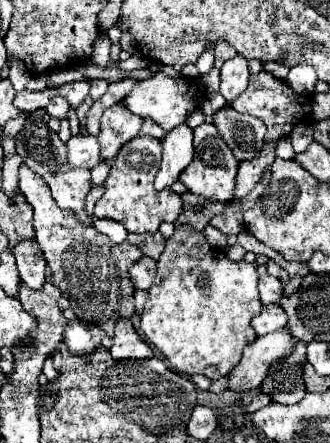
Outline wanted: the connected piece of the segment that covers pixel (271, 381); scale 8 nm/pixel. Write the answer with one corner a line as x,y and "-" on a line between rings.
296,342
292,354
288,354
282,360
272,362
272,370
268,372
268,378
264,378
260,392
270,394
272,402
278,404
296,404
304,398
306,386
304,386
304,342

